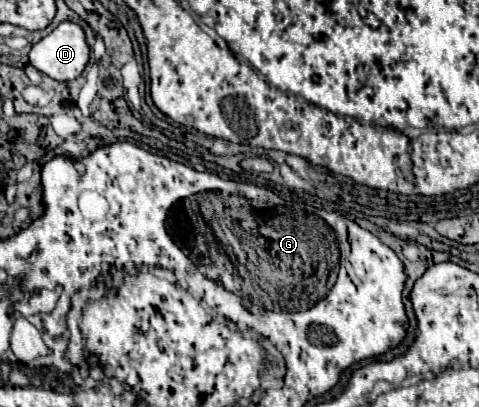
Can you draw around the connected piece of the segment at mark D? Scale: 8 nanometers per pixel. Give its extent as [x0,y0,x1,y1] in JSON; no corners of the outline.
[30,22,90,82]

